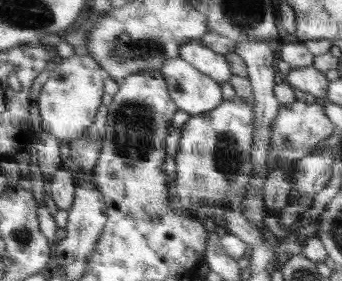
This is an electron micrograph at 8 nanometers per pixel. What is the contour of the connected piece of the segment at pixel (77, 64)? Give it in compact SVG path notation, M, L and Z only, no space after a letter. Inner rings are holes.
M83 55L63 58L59 65L52 65L49 70L49 79L36 99L44 133L53 135L61 143L79 139L95 121L107 73L91 57Z

